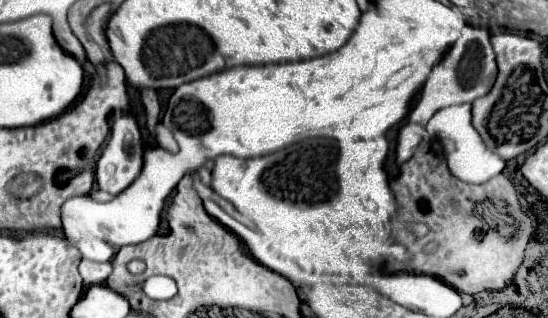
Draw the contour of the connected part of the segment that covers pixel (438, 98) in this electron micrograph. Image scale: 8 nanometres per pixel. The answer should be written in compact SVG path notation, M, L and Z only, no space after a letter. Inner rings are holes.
M466 25L462 29L460 39L452 45L452 49L444 55L444 59L432 69L430 81L426 81L426 85L422 89L422 95L420 95L420 101L414 107L414 111L410 113L408 121L424 127L430 121L430 117L436 113L436 109L484 97L494 87L496 75L498 75L496 53L492 49L488 29ZM470 79L472 79L472 87L470 87Z

